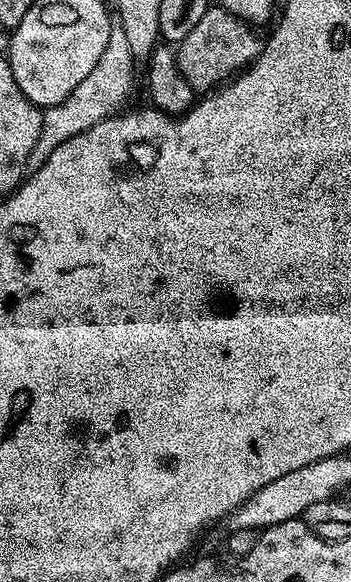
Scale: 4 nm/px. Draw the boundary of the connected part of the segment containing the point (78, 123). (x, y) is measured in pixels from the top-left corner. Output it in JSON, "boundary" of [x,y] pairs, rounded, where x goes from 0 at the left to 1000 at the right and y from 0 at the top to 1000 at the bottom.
{"boundary":[[[339,43],[322,45],[313,70],[302,70],[302,84],[291,91],[279,112],[268,112],[268,119],[256,119],[256,125],[234,139],[234,146],[222,146],[222,153],[211,153],[211,160],[199,160],[199,167],[188,167],[188,174],[125,191],[120,229],[108,229],[108,242],[80,271],[80,287],[91,290],[114,287],[137,275],[142,263],[154,263],[154,256],[165,256],[165,249],[199,242],[199,235],[222,235],[222,229],[256,222],[279,208],[316,204],[322,198],[333,196],[350,186],[342,182],[365,170],[376,141],[387,136],[387,115],[393,115],[393,108],[376,100],[370,76],[359,70],[359,57]]]}

